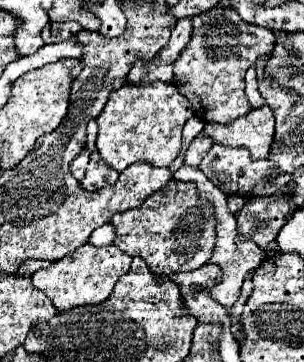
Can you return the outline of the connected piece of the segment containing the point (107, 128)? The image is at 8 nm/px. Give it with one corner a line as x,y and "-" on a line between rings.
124,82
112,98
108,98
104,110
96,118
98,122
98,152
108,166
122,172
134,162
146,162
152,166
170,166
182,148
182,128
194,114
190,102
168,82
130,84

